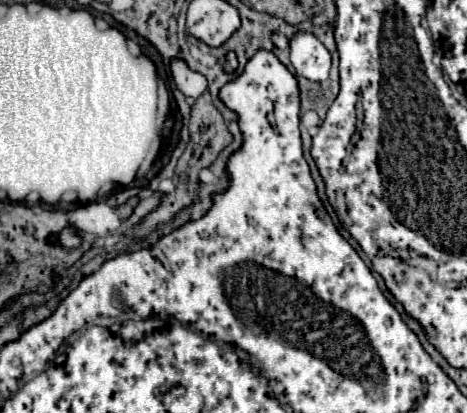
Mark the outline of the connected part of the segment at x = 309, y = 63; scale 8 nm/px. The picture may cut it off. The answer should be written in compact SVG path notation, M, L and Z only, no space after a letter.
M296 33L290 41L292 63L298 75L310 81L326 81L330 73L330 53L328 49L310 33Z

